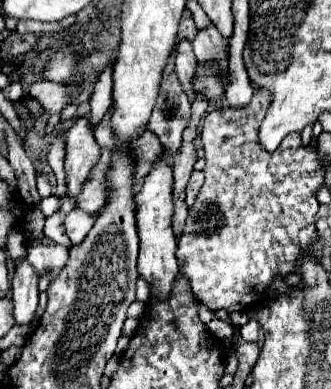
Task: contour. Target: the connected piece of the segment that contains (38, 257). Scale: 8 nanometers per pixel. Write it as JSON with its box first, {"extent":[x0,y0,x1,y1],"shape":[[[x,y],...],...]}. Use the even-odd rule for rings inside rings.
{"extent":[27,245,69,291],"shape":[[[38,245],[27,251],[29,265],[39,275],[39,291],[45,291],[53,277],[57,277],[69,259],[69,251],[60,245]]]}

